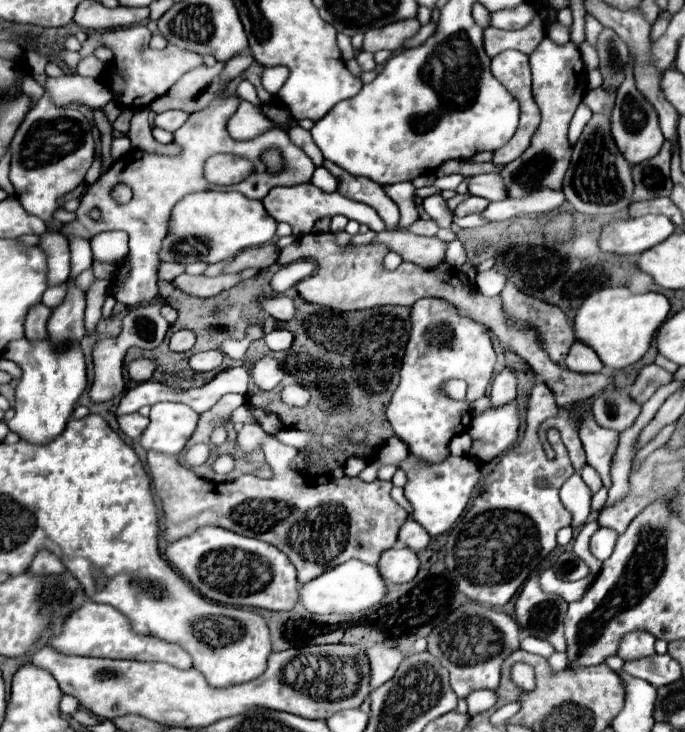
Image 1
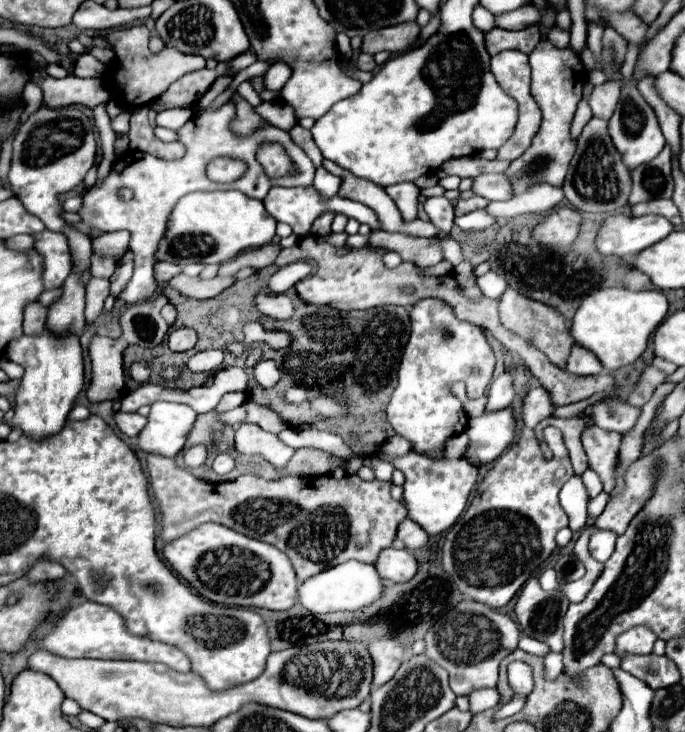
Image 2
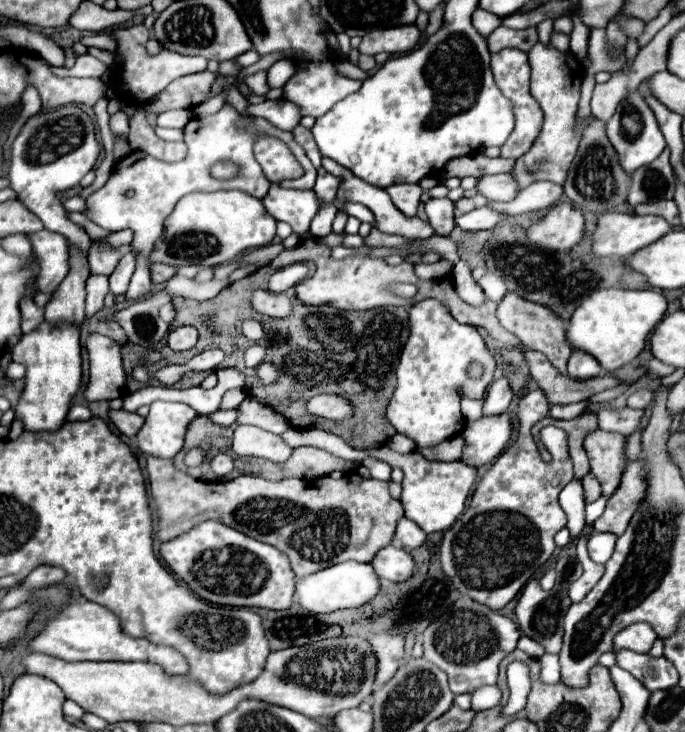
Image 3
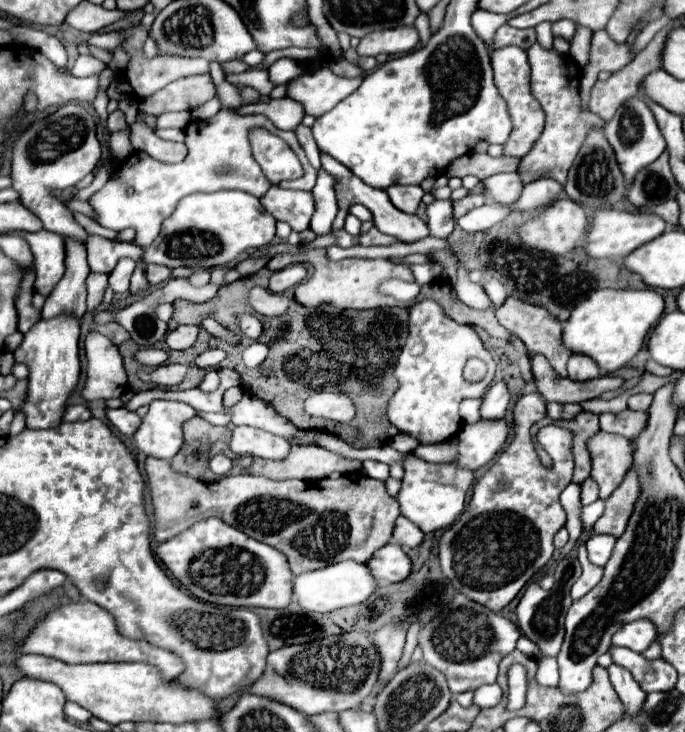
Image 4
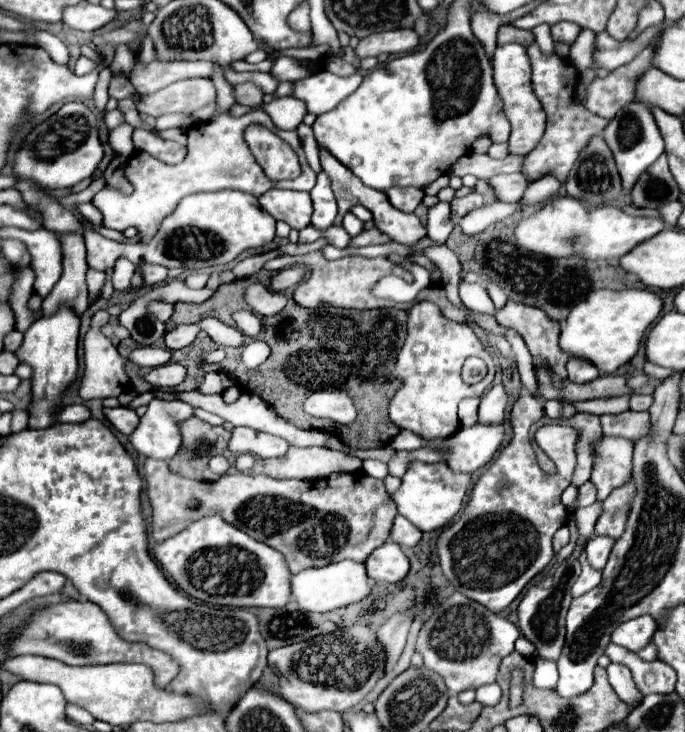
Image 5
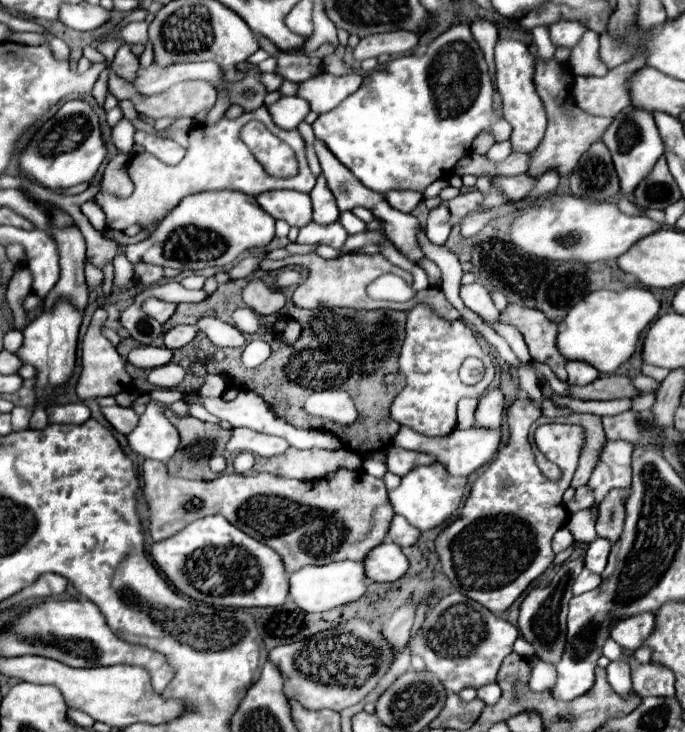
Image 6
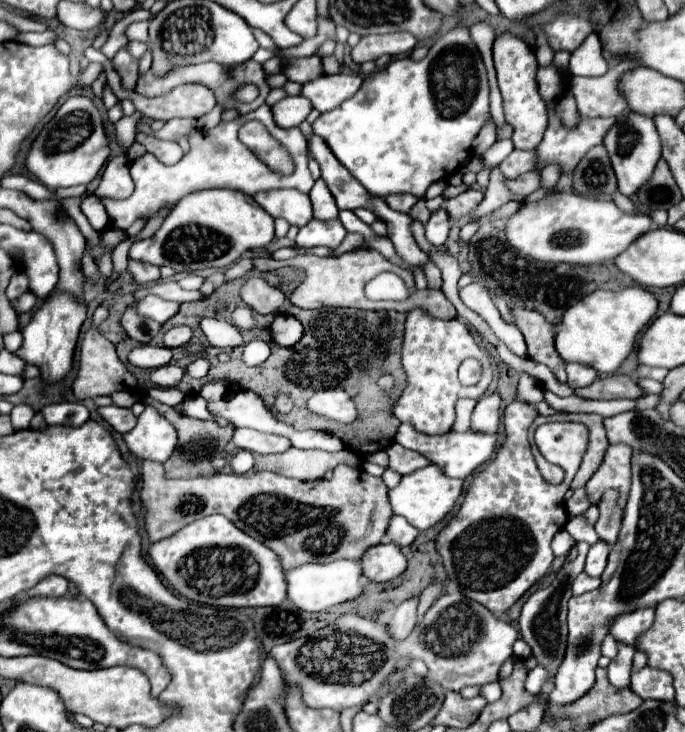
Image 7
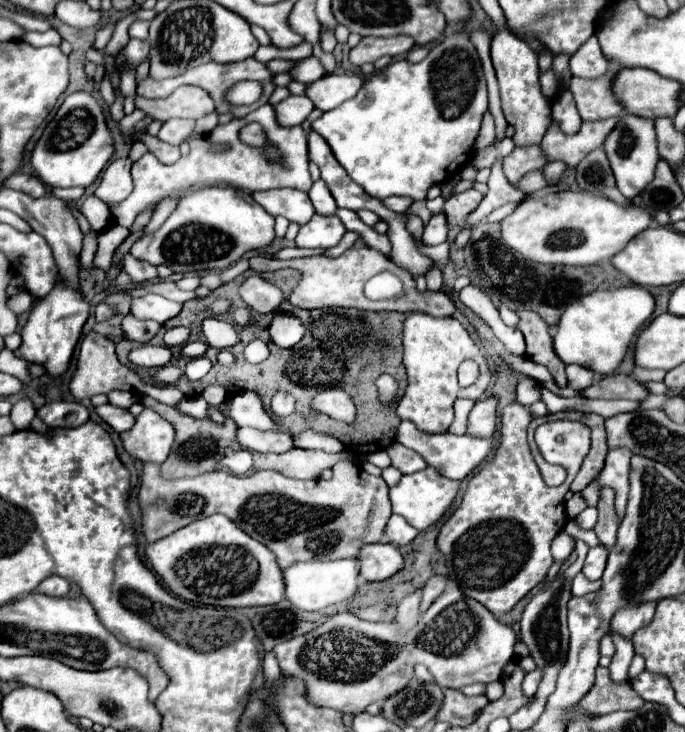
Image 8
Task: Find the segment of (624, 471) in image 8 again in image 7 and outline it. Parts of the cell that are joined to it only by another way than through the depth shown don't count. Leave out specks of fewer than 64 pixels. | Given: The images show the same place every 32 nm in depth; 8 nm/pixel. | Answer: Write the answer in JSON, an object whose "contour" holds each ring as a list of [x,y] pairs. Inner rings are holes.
{"contour":[[[626,444],[608,446],[602,466],[590,480],[590,482],[602,482],[604,486],[618,490],[620,508],[626,506],[626,498],[630,490],[630,458],[632,458],[632,448],[628,448]]]}

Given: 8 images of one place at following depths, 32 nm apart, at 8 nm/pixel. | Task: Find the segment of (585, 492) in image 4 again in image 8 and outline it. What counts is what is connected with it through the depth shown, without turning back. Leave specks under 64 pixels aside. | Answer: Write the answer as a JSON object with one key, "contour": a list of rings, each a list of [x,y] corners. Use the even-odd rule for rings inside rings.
{"contour":[[[574,494],[574,496],[566,502],[566,516],[572,520],[572,518],[576,518],[584,508],[586,508],[586,504],[584,504],[582,496],[580,496],[580,494]]]}

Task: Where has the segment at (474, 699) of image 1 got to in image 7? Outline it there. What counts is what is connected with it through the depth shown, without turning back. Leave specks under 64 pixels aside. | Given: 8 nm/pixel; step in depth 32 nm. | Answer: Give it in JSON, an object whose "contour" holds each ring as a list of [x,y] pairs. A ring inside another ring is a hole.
{"contour":[[[498,682],[486,684],[486,686],[482,686],[480,696],[484,696],[488,702],[496,702],[496,700],[502,696],[502,688],[500,688],[500,684],[498,684]]]}

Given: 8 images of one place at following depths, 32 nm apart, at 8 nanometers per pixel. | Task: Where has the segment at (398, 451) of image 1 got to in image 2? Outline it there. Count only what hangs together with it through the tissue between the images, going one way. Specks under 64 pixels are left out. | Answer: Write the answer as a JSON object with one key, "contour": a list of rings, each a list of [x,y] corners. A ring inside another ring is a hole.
{"contour":[[[396,434],[382,448],[384,448],[384,452],[388,456],[404,456],[404,454],[408,454],[412,450],[412,444],[408,444],[408,440],[404,440],[402,436]]]}

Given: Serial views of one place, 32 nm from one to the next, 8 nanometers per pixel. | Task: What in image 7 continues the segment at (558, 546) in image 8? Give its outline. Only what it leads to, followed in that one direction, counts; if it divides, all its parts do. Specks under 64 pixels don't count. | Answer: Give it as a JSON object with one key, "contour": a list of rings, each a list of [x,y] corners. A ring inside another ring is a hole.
{"contour":[[[560,530],[560,532],[554,536],[554,540],[552,540],[552,552],[554,552],[556,558],[558,558],[558,556],[568,556],[568,552],[572,550],[574,544],[576,544],[574,538],[572,538],[566,530]]]}

